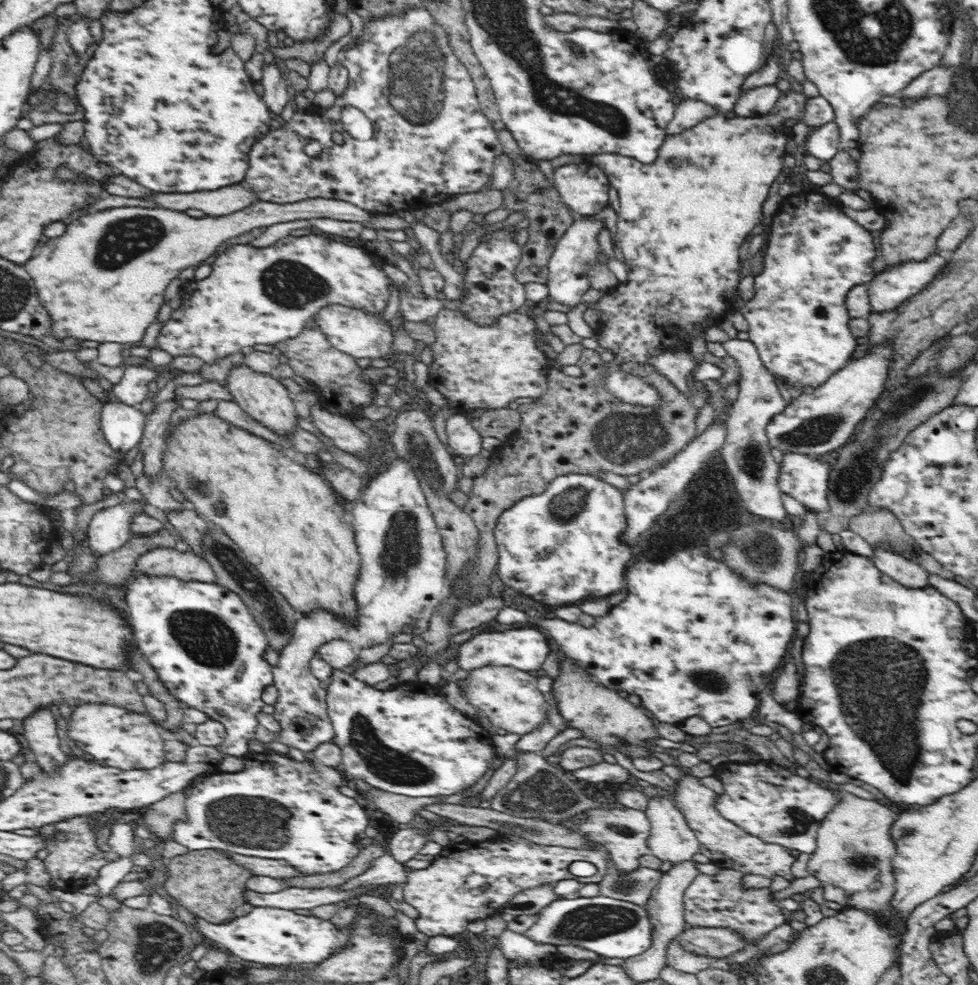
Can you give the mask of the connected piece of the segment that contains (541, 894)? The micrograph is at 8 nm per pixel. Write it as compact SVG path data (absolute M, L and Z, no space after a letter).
M546 884L546 886L536 886L520 894L516 894L502 908L502 914L510 914L514 917L522 915L540 914L546 907L560 899L554 894L556 884Z

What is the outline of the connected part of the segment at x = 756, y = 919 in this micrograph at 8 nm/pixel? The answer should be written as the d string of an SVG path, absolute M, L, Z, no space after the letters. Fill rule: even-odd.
M722 868L716 876L706 876L700 873L694 878L694 881L688 886L684 894L684 919L687 926L694 927L728 927L734 929L745 938L747 944L756 944L774 928L787 924L786 918L781 908L774 904L774 898L770 893L771 888L746 889L742 885L744 874L733 868Z

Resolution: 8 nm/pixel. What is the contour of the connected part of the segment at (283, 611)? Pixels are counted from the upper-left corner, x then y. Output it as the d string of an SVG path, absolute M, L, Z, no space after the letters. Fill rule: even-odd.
M208 522L208 529L203 539L202 556L210 562L216 575L216 583L238 594L263 629L270 648L280 653L280 650L292 638L294 626L297 623L294 617L297 610L288 603L288 600L278 590L272 588L272 585L260 576L260 572L254 568L254 564L246 560L246 556L242 554L242 549L236 546L219 526Z

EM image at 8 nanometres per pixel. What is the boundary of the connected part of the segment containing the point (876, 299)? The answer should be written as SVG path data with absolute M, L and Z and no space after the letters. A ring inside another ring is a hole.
M934 254L922 261L904 262L875 274L868 283L871 313L883 313L900 306L904 299L919 293L941 273L948 255Z

